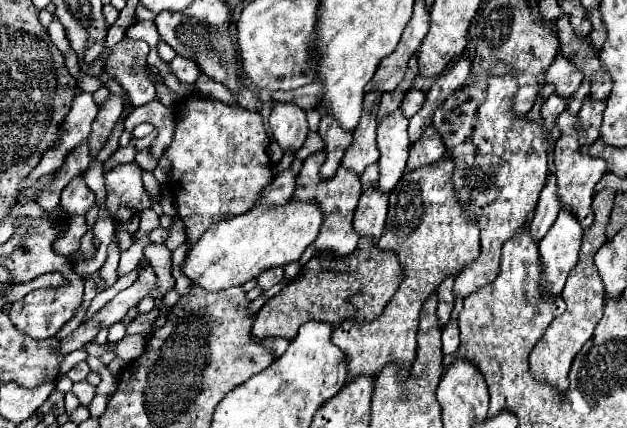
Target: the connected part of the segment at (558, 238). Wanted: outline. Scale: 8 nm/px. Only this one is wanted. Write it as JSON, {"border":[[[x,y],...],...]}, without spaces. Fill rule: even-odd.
{"border":[[[560,209],[556,223],[540,241],[540,259],[544,265],[544,289],[552,295],[560,295],[570,269],[578,261],[578,249],[582,241],[582,225],[572,211]]]}

